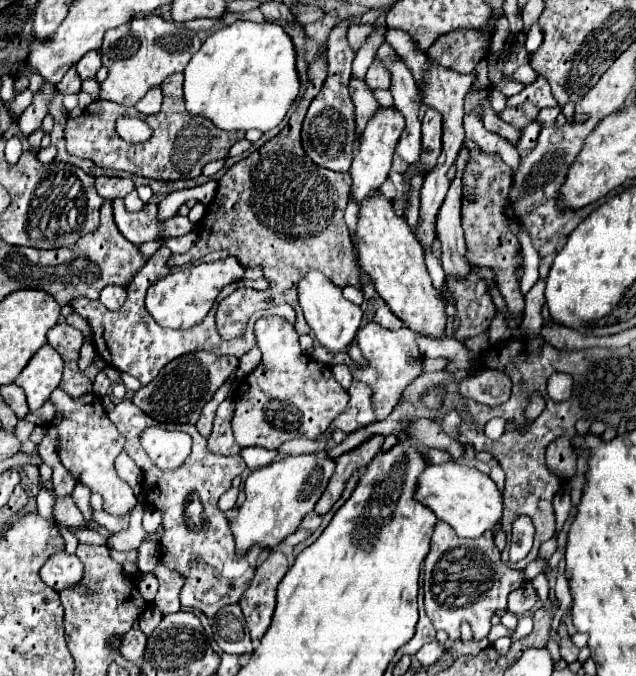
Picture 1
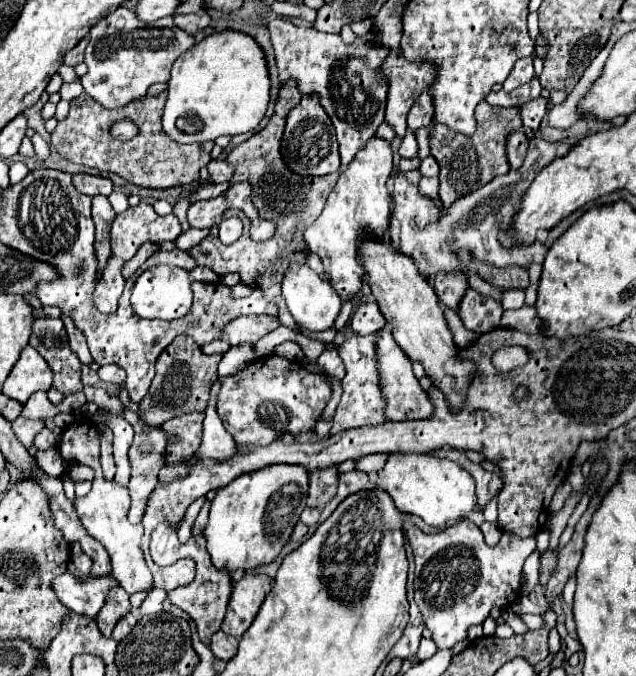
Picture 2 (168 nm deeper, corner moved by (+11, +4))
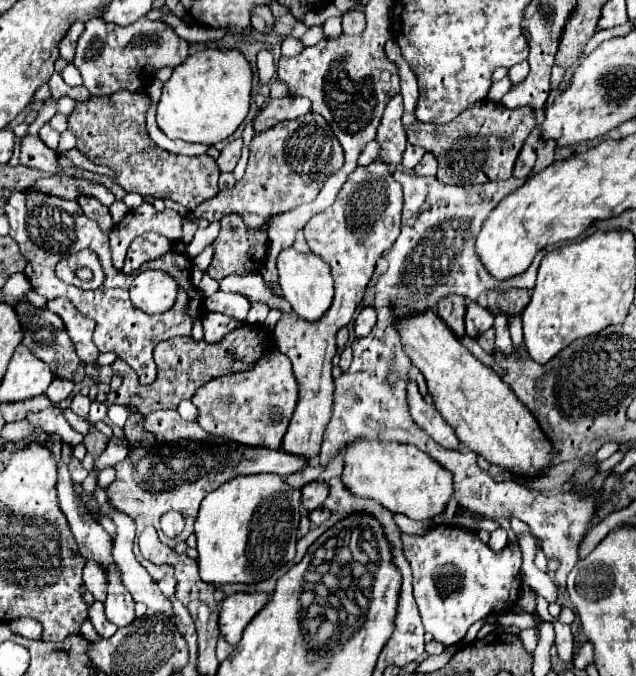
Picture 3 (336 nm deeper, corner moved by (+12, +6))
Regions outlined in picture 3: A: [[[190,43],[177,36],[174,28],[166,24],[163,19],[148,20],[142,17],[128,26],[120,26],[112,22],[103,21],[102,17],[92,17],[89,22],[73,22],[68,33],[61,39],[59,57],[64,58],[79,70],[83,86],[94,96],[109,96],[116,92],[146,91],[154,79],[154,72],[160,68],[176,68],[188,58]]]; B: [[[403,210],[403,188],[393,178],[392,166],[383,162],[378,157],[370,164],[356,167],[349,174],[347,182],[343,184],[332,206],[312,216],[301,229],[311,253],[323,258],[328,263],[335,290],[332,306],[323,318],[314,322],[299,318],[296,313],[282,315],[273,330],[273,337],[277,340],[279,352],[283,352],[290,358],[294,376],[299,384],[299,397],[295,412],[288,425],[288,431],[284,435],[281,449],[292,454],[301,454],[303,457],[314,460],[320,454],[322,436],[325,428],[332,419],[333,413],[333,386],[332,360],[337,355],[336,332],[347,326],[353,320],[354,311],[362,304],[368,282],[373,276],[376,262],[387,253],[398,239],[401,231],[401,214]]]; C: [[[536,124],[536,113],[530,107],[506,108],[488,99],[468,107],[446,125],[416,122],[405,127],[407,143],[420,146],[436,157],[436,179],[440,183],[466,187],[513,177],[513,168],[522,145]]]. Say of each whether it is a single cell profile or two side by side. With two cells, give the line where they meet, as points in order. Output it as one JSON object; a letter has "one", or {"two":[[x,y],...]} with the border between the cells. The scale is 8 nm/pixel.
{"A":{"two":[[85,23],[84,29],[76,42],[73,61]]},"B":"one","C":"one"}

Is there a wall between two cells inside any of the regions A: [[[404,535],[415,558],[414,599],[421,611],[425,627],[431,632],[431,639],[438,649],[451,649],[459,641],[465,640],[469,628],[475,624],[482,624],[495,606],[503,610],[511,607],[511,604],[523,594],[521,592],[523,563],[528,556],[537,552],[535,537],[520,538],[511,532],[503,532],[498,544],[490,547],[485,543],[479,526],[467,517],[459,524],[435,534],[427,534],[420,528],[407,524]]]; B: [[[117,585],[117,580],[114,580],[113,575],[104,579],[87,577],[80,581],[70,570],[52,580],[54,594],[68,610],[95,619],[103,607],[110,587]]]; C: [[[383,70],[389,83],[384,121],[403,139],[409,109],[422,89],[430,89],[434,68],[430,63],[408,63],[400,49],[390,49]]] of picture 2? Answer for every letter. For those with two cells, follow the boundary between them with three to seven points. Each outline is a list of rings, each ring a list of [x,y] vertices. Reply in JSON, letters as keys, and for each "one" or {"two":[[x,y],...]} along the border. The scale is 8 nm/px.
{"A":"one","B":"one","C":"one"}

